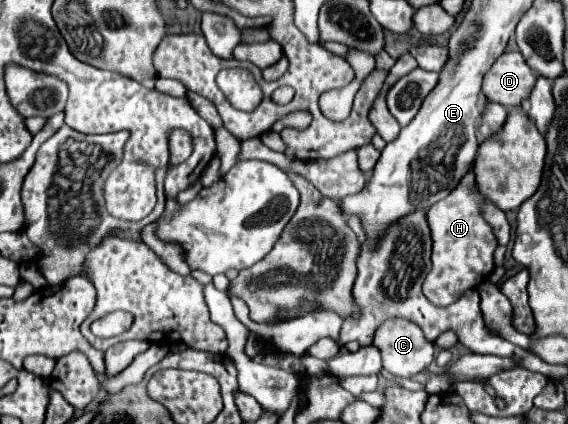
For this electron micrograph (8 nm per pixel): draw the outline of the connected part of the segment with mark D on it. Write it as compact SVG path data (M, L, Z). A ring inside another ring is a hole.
M504 52L484 74L482 94L488 100L512 108L518 106L532 90L536 74L524 62L520 52Z

